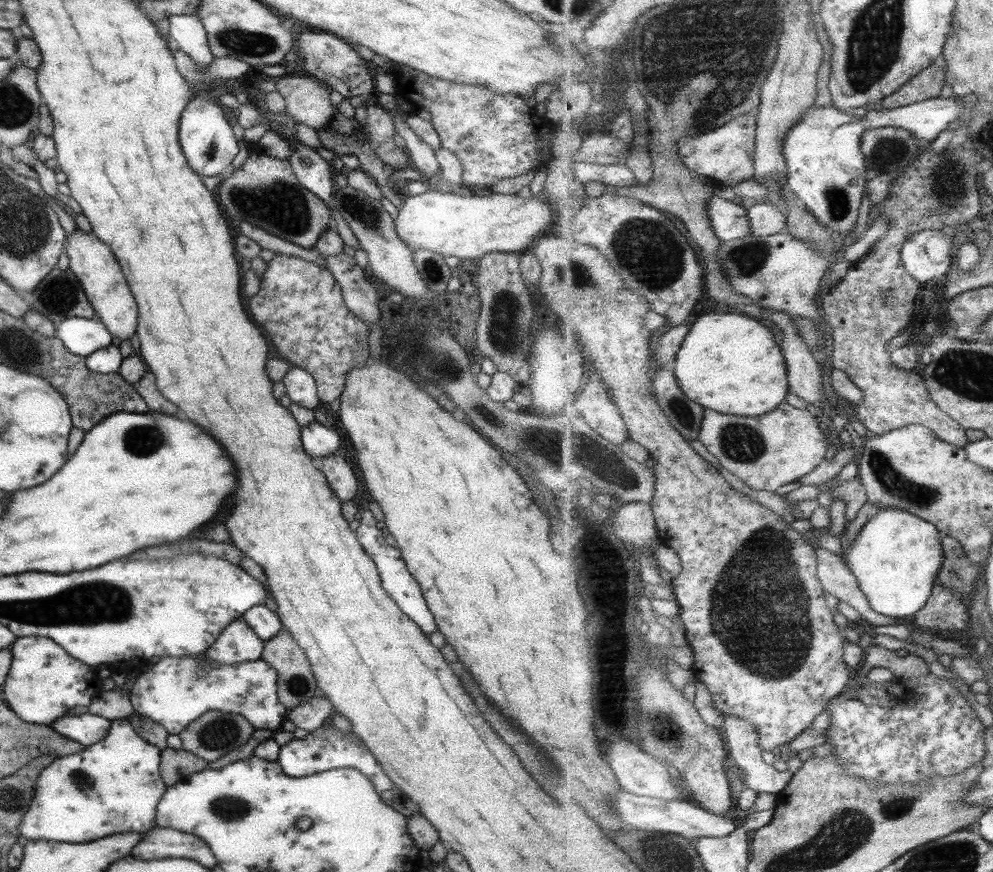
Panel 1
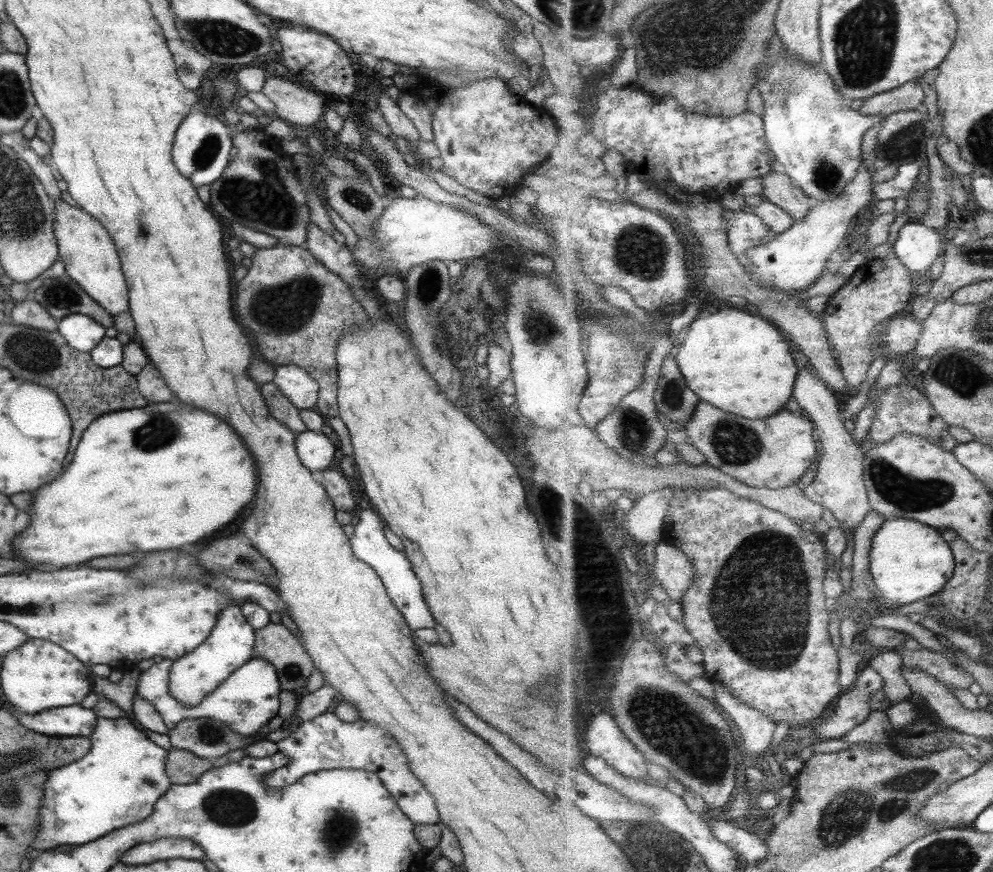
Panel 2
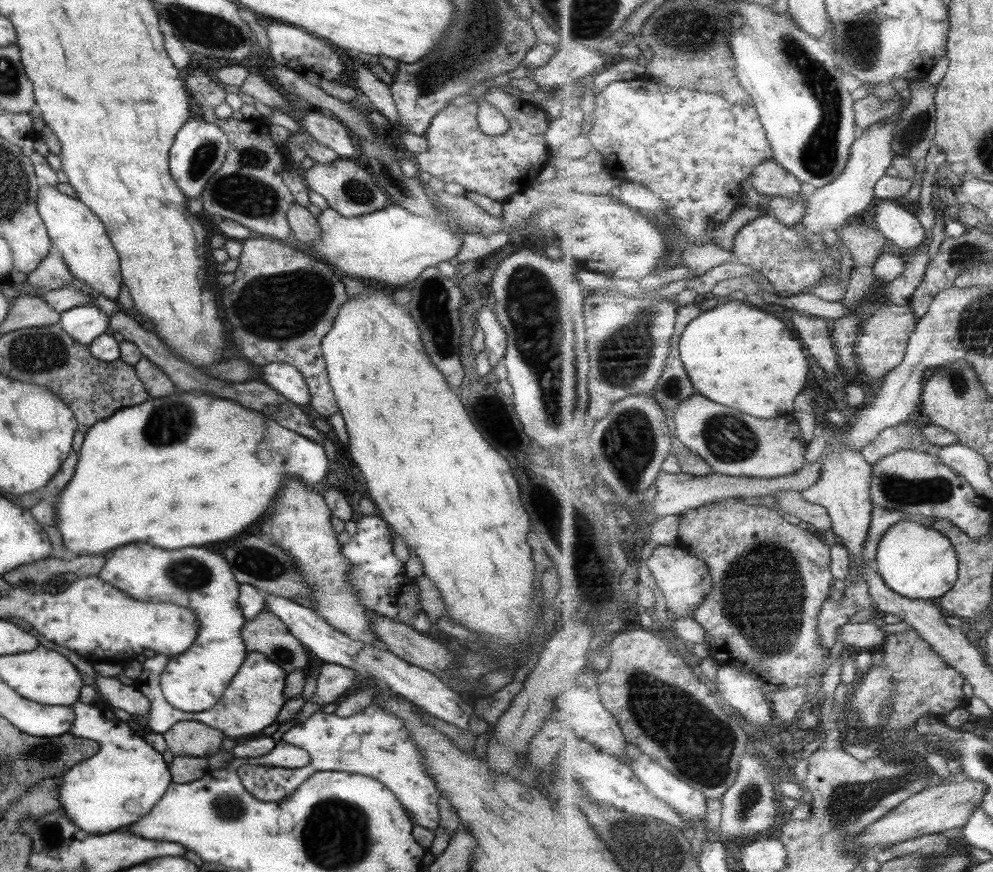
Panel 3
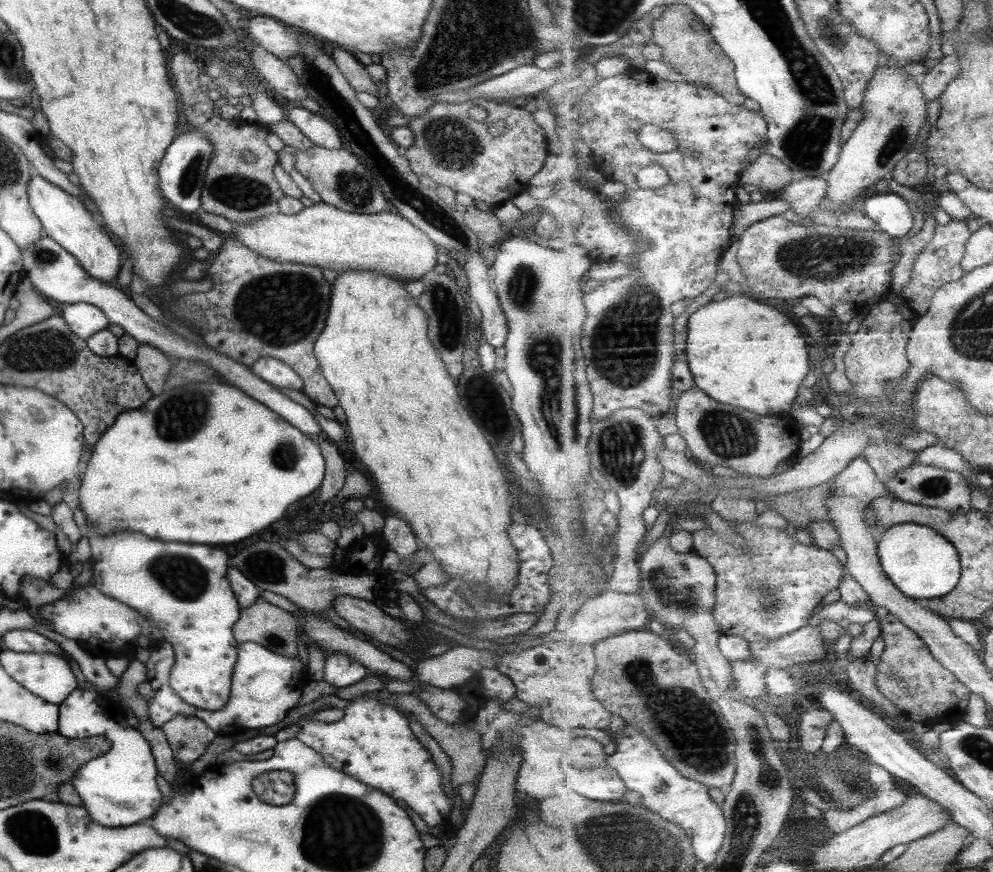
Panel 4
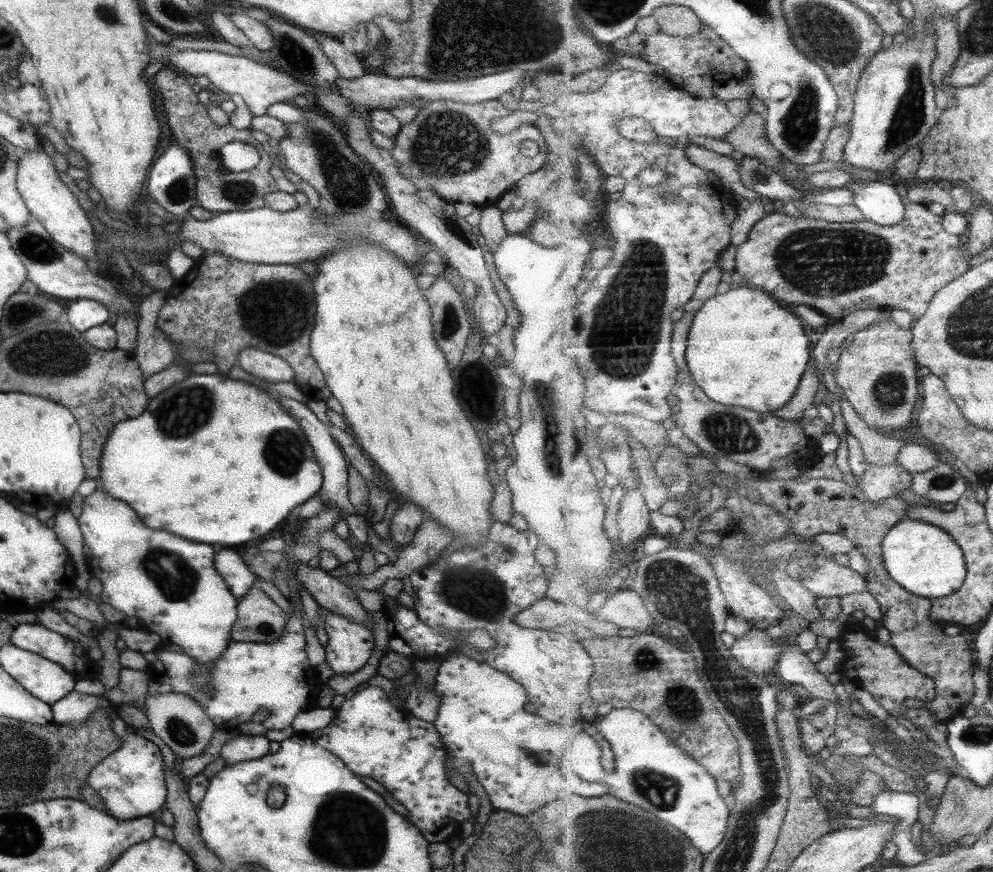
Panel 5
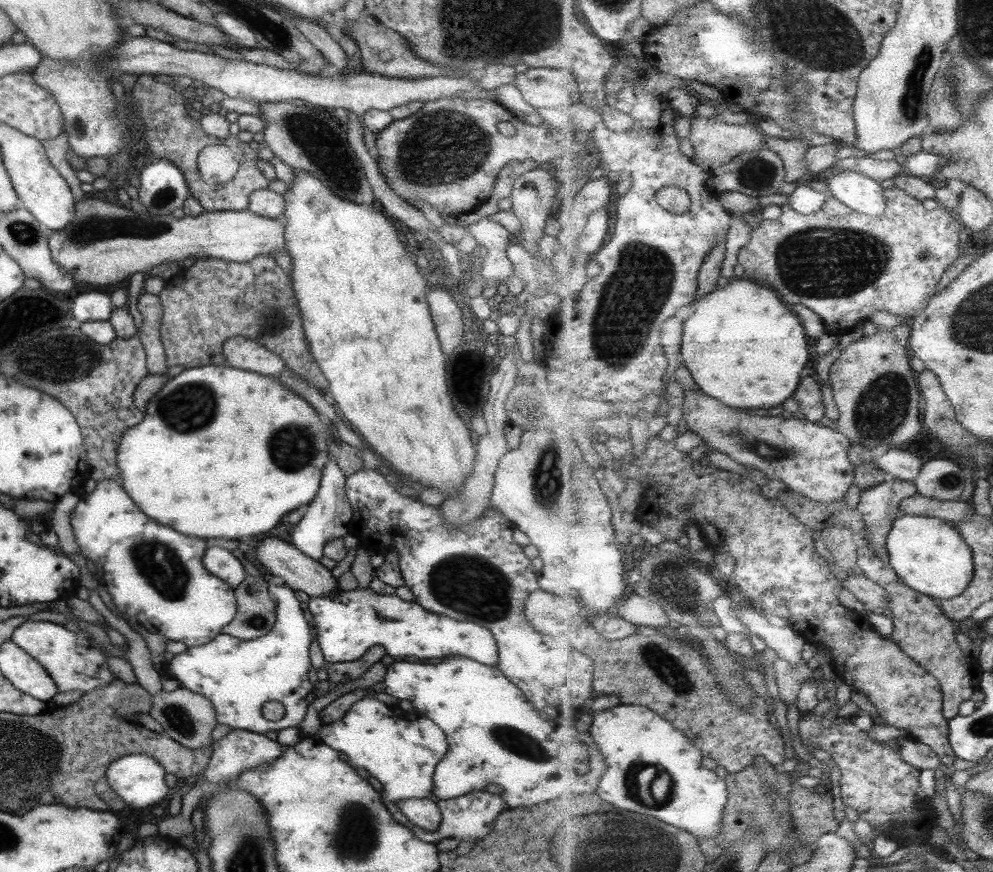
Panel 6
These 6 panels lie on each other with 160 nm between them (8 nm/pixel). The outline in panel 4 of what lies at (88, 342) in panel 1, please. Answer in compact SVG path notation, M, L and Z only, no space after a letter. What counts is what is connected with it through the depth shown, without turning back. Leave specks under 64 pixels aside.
M84 302L71 303L63 308L61 318L77 338L85 340L98 330L107 328L107 317L92 304Z

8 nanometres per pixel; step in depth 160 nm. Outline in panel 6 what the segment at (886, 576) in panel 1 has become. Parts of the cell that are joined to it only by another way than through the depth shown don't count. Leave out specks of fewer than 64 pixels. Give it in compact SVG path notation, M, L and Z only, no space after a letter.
M903 515L895 520L888 534L890 565L907 586L935 599L959 597L972 584L976 574L973 549L965 537L945 519L933 515Z

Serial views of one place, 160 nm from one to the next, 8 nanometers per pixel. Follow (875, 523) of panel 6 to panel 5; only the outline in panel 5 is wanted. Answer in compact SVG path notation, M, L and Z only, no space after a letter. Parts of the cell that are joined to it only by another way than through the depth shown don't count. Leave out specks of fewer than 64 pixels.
M898 463L885 466L871 464L859 486L871 502L879 502L911 489L913 481L914 476Z

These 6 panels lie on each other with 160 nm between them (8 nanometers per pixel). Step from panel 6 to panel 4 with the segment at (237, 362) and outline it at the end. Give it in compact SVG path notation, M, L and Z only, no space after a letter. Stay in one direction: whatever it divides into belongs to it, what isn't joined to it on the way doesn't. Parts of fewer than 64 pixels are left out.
M259 357L250 364L250 371L261 380L278 388L300 390L302 380L284 362L273 357Z

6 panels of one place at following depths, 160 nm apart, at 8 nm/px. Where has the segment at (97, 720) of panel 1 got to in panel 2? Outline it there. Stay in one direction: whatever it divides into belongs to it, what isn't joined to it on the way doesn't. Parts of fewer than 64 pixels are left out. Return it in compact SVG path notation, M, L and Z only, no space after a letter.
M81 705L41 710L35 714L25 714L13 707L9 711L23 728L51 737L89 737L96 717L92 709Z

